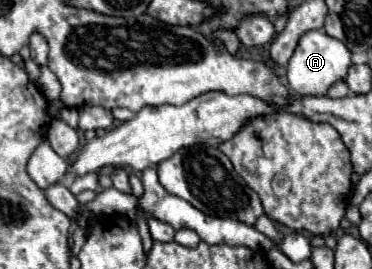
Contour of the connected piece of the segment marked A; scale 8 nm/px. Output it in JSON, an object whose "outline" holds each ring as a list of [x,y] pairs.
{"outline":[[[306,31],[300,37],[300,43],[292,55],[292,59],[288,61],[288,85],[294,93],[302,95],[302,97],[320,97],[328,91],[330,85],[334,85],[336,81],[342,81],[348,73],[352,65],[352,53],[348,51],[348,47],[344,47],[344,43],[340,43],[338,39],[332,39],[326,31]]]}

